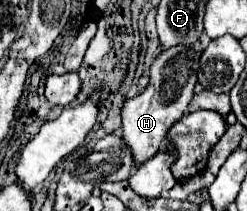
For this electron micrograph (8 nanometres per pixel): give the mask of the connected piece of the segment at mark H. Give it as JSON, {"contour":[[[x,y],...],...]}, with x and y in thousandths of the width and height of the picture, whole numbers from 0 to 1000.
{"contour":[[[704,223],[656,242],[607,318],[607,393],[575,450],[510,469],[494,498],[494,659],[534,716],[551,791],[591,773],[623,725],[648,716],[656,668],[680,640],[680,611],[761,526],[761,488],[785,450],[802,336],[802,261],[753,261],[753,232]]]}

